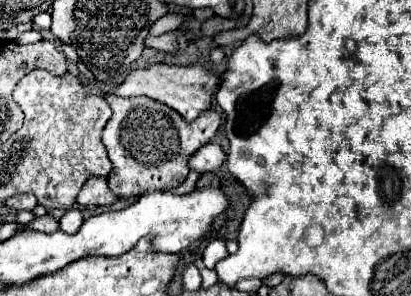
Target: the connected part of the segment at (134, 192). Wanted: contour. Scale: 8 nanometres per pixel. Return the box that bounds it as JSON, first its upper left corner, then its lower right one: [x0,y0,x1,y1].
[103,94,221,200]

